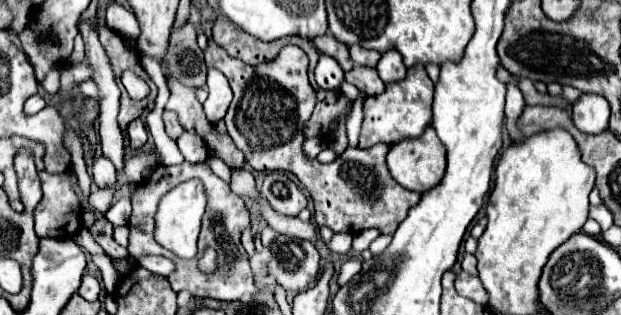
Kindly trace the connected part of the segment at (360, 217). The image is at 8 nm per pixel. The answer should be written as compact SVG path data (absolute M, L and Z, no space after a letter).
M210 40L208 46L210 50L204 51L205 64L218 68L234 92L224 122L230 138L238 150L244 152L246 162L254 170L294 172L314 200L314 220L318 226L348 234L358 234L366 228L376 228L380 234L394 234L410 206L420 200L420 194L402 188L390 178L386 166L388 144L374 144L366 150L346 148L344 154L330 164L320 164L302 150L304 124L316 104L316 92L308 82L308 56L290 44L284 46L274 60L250 66L238 58L230 58L214 40Z

